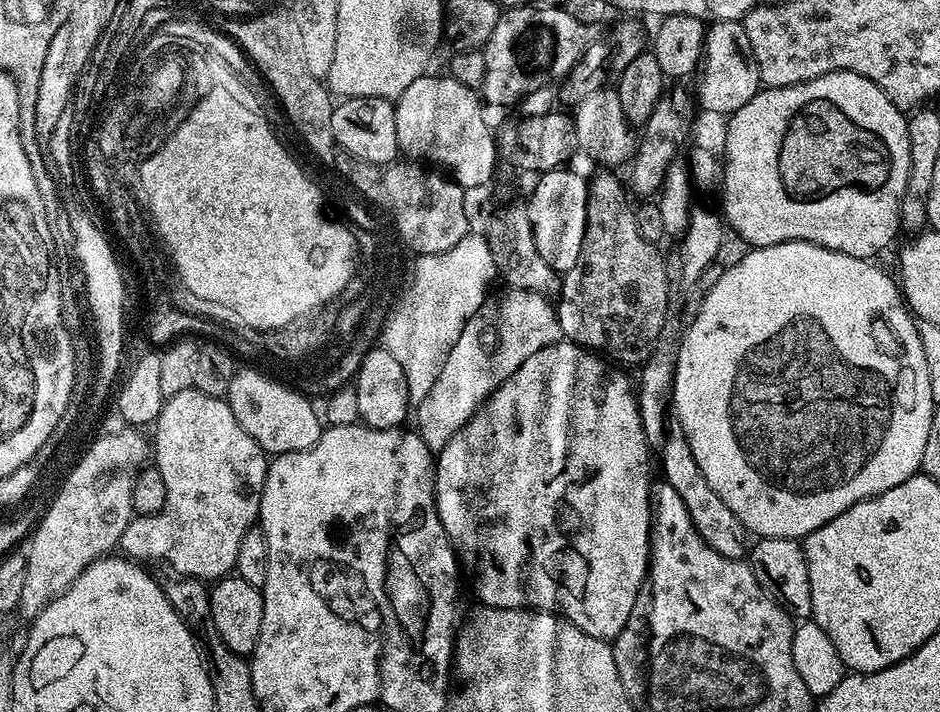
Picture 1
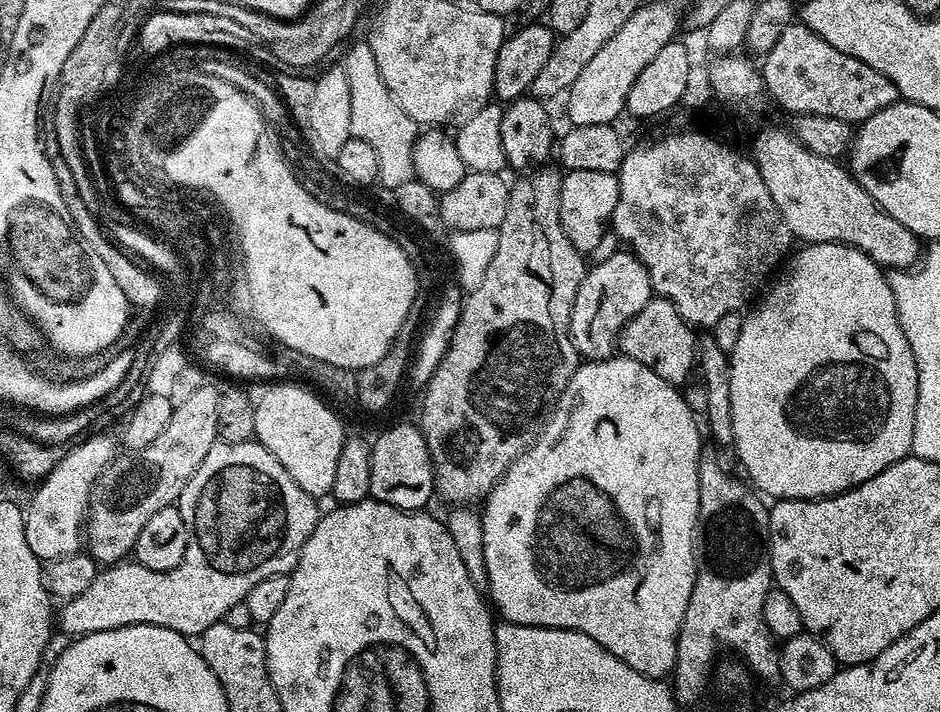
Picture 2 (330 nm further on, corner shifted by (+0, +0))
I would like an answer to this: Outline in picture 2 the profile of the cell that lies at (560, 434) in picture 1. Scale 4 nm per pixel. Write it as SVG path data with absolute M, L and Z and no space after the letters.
M613 354L606 360L590 360L573 368L568 384L560 392L547 417L548 437L545 440L537 439L513 460L483 501L481 515L482 552L485 554L488 579L486 592L491 607L497 613L500 611L507 623L539 628L569 628L581 632L594 638L598 646L610 650L614 658L638 670L638 674L646 674L655 680L667 677L667 672L675 669L682 618L686 618L686 606L690 606L690 594L696 581L694 537L698 518L698 466L702 449L696 416L679 391L681 389L677 385L663 380L654 370L623 354Z

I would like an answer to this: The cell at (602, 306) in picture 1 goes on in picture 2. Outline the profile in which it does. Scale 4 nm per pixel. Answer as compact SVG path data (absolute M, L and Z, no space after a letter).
M657 296L648 300L638 315L623 325L617 336L617 345L623 355L654 370L660 378L677 386L687 378L696 362L697 341L691 325L685 323L668 299Z

